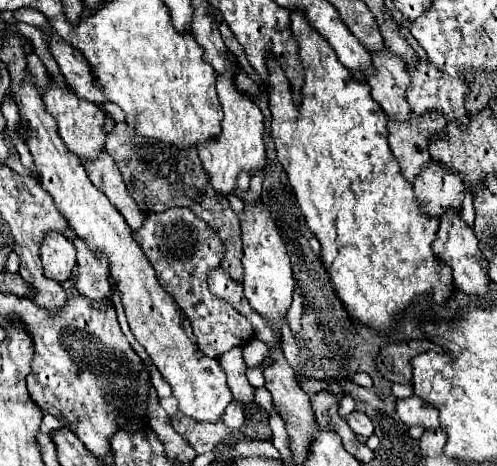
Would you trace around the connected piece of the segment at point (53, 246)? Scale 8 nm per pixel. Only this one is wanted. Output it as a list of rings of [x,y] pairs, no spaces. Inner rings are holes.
[[[49,233],[49,237],[45,237],[41,245],[41,261],[43,261],[45,277],[63,283],[71,277],[71,271],[77,265],[75,247],[63,235]]]

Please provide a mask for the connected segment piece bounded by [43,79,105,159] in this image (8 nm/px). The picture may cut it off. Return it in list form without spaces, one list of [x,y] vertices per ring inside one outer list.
[[[49,79],[49,85],[43,93],[43,103],[45,103],[47,111],[55,117],[57,127],[59,127],[59,135],[65,141],[65,145],[81,159],[97,157],[97,153],[105,145],[105,133],[101,129],[103,119],[105,119],[105,111],[97,103],[91,103],[91,101],[77,97],[69,87],[57,85],[53,79]]]

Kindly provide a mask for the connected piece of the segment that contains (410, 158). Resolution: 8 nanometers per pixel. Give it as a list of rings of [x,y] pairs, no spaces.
[[[429,111],[423,115],[411,113],[409,121],[389,119],[387,141],[407,181],[415,181],[417,173],[429,161],[429,155],[427,155],[429,137],[427,135],[437,133],[439,137],[445,137],[443,133],[445,125],[447,125],[447,119],[439,111]]]

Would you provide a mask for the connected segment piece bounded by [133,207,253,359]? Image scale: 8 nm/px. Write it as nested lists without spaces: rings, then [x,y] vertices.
[[[173,207],[163,213],[145,213],[145,221],[139,231],[133,231],[133,239],[153,263],[159,285],[175,299],[189,319],[197,337],[197,347],[203,355],[219,359],[229,349],[243,347],[251,341],[251,323],[225,299],[215,297],[207,287],[207,275],[221,265],[225,245],[205,221],[187,207]]]

